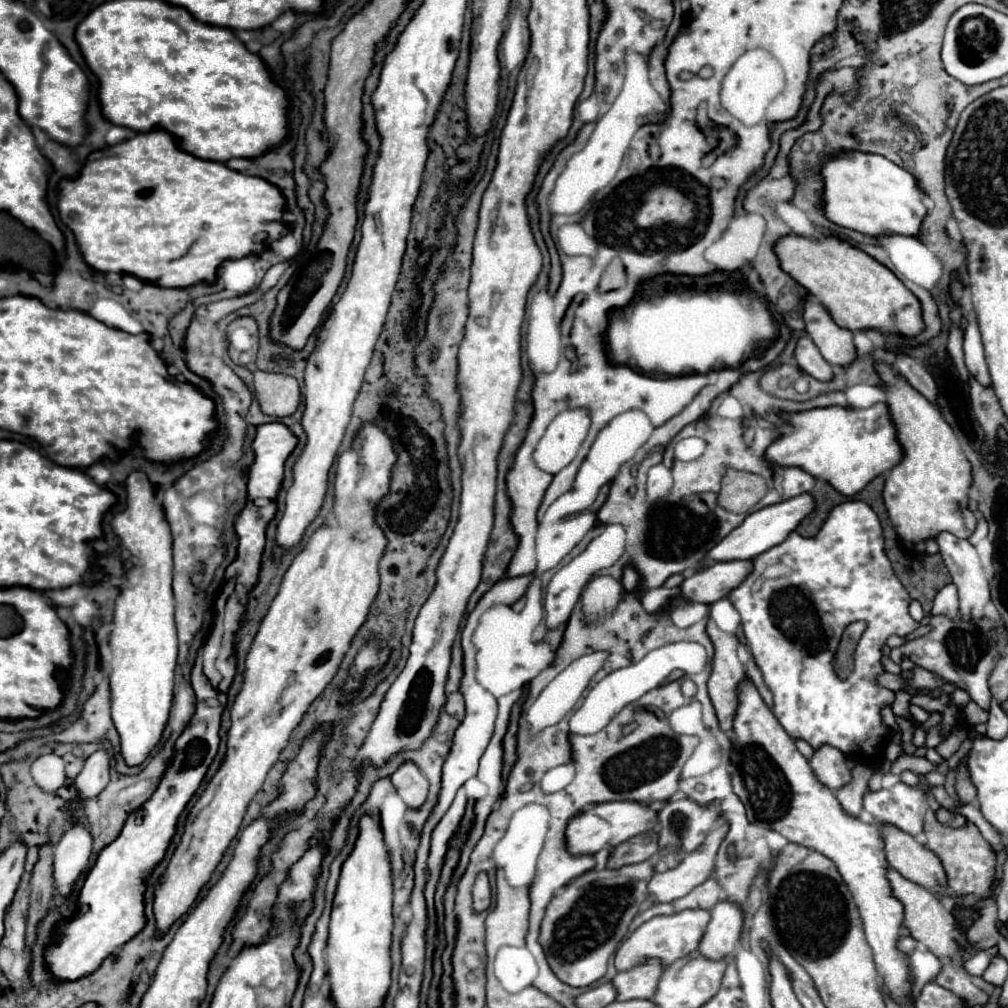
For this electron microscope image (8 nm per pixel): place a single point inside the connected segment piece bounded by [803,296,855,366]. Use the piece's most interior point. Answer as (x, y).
(836, 345)

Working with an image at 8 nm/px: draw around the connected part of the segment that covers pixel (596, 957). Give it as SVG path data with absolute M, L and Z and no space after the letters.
M639 862L635 866L625 866L623 870L591 870L553 896L541 922L539 944L547 956L549 968L563 984L585 988L607 972L611 954L621 944L631 920L645 902L643 890L653 874L653 862Z

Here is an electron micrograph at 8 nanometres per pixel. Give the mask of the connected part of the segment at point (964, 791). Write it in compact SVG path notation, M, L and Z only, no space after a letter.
M965 758L961 760L957 768L957 794L959 794L959 804L967 804L975 800L975 788L971 786L967 778L967 768L965 768Z

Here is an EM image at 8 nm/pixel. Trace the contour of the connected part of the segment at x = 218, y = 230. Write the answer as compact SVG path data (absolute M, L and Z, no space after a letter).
M151 130L87 156L77 178L59 182L59 218L75 234L87 266L97 272L121 272L163 288L187 288L195 282L213 282L223 260L243 258L263 248L253 236L267 232L281 236L285 200L277 186L257 176L229 170L221 162L195 158L175 146L165 130Z

